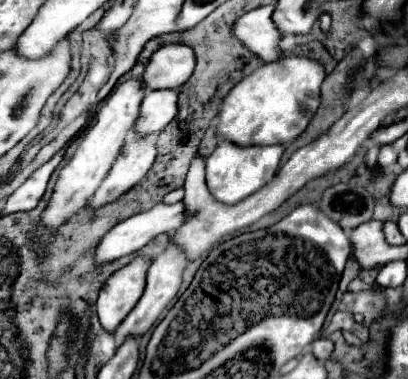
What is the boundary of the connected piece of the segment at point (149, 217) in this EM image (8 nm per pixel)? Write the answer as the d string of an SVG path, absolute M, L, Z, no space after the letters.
M175 202L175 204L157 204L155 208L135 214L123 222L119 222L97 246L95 252L95 262L111 262L115 258L121 258L125 254L133 254L137 250L141 250L151 238L155 238L161 232L175 232L177 228L181 228L187 220L187 210L183 202Z

